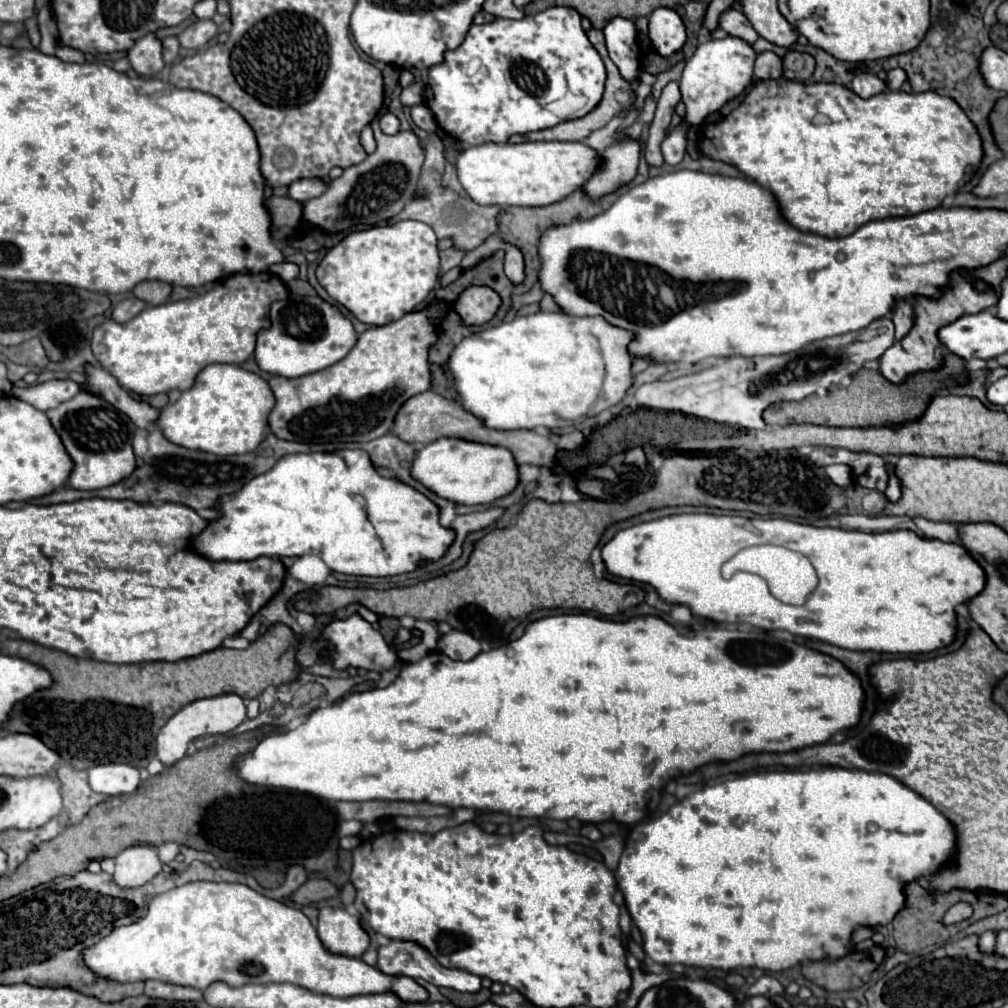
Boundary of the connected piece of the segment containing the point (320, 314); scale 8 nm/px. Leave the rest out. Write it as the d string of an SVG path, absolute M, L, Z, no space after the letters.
M291 296L277 300L269 310L269 328L257 332L253 358L259 370L283 378L299 378L333 366L357 342L353 324L329 302L319 296Z

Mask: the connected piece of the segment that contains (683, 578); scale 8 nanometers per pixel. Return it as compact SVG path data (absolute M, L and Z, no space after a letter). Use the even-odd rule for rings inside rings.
M673 514L673 516L641 522L641 524L625 528L625 530L619 530L601 548L601 560L603 560L609 574L613 574L617 578L649 584L657 590L661 600L665 600L669 604L687 606L695 616L701 616L701 618L707 618L707 620L713 620L713 622L723 622L723 624L747 622L747 624L763 628L763 630L787 630L791 634L821 640L821 642L827 642L827 644L833 644L833 646L839 646L839 648L845 648L845 650L873 650L873 652L889 652L889 654L901 654L901 652L921 654L921 652L931 652L931 650L949 646L955 638L955 610L953 608L957 604L963 604L965 598L969 598L969 594L979 594L981 586L985 586L985 578L981 578L981 566L977 566L977 562L973 562L973 558L969 558L969 554L965 554L965 550L961 550L961 546L957 546L953 542L919 538L917 534L913 534L909 530L893 530L893 532L879 532L879 534L857 532L857 530L847 532L847 530L841 530L841 528L817 528L817 526L809 526L809 524L799 524L799 522L791 522L791 520L785 520L785 518L743 518L743 516L719 516L719 514ZM759 544L781 544L785 548L791 548L791 550L797 550L797 552L805 554L813 562L819 584L807 596L807 602L803 606L785 606L783 602L777 602L777 598L773 598L769 594L769 590L765 590L765 580L761 580L755 574L733 574L731 580L725 580L721 576L721 566L729 558L733 558L735 552L739 552L743 548L749 548L749 546L759 546Z

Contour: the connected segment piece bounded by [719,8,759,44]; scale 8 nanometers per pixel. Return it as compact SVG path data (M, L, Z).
M729 8L719 16L719 28L725 30L727 34L731 34L731 36L743 38L749 44L753 44L759 38L759 34L753 30L749 20L735 8Z

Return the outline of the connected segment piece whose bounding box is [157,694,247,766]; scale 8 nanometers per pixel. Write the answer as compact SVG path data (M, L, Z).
M219 694L213 698L195 700L187 706L183 706L177 714L173 714L167 720L167 724L159 730L159 734L157 734L157 758L165 766L171 766L185 756L193 738L203 736L203 734L227 734L233 728L237 728L245 718L247 718L245 700L237 694Z

